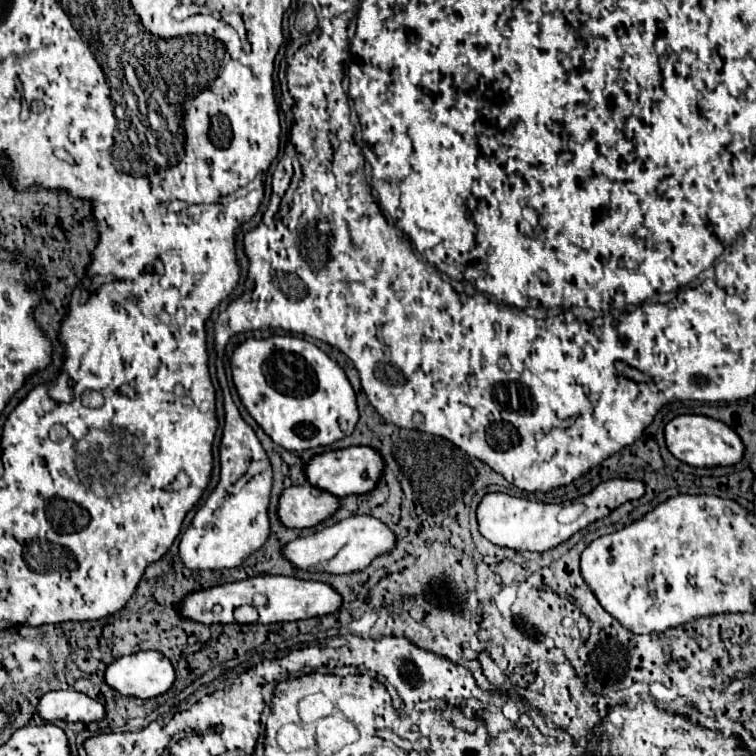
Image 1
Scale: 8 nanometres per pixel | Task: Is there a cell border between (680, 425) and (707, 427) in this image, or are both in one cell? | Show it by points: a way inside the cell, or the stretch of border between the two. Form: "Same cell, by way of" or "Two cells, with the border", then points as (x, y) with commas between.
Same cell, by way of (695, 421)

